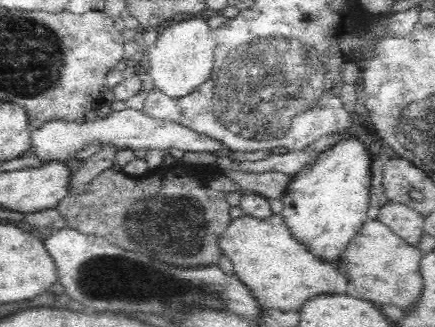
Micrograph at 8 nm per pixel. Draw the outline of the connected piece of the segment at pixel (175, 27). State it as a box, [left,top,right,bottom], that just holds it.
[149,17,217,99]

